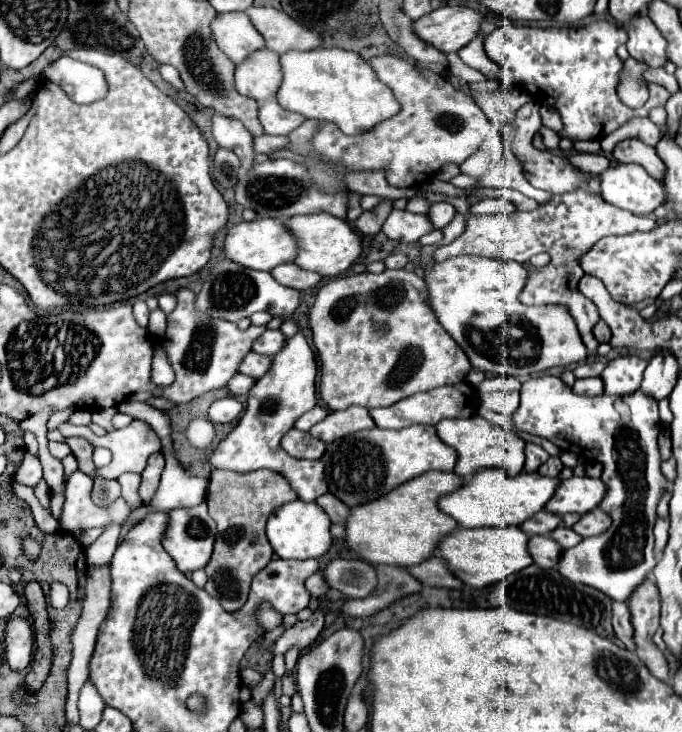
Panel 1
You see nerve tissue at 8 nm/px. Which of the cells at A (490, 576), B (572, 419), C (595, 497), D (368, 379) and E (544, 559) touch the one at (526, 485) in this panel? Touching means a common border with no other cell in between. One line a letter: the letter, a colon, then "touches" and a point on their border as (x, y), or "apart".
A: touches (472, 527)
B: apart
C: touches (553, 494)
D: apart
E: apart

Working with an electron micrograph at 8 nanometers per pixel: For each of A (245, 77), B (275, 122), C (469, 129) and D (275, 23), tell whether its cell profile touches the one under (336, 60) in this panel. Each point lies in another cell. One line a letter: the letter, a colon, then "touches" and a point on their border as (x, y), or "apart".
A: touches (282, 76)
B: touches (289, 110)
C: touches (380, 121)
D: touches (300, 50)

